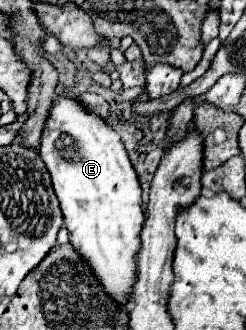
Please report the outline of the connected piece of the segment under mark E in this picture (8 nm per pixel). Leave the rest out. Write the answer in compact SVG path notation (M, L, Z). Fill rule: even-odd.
M57 96L51 114L45 122L41 136L39 154L51 174L55 194L61 204L63 220L69 230L69 242L83 262L97 274L99 284L105 288L107 296L121 308L131 300L135 276L137 276L137 252L141 250L141 228L145 224L145 214L141 208L141 184L137 172L125 152L119 134L105 124L101 116L89 114L75 96Z

